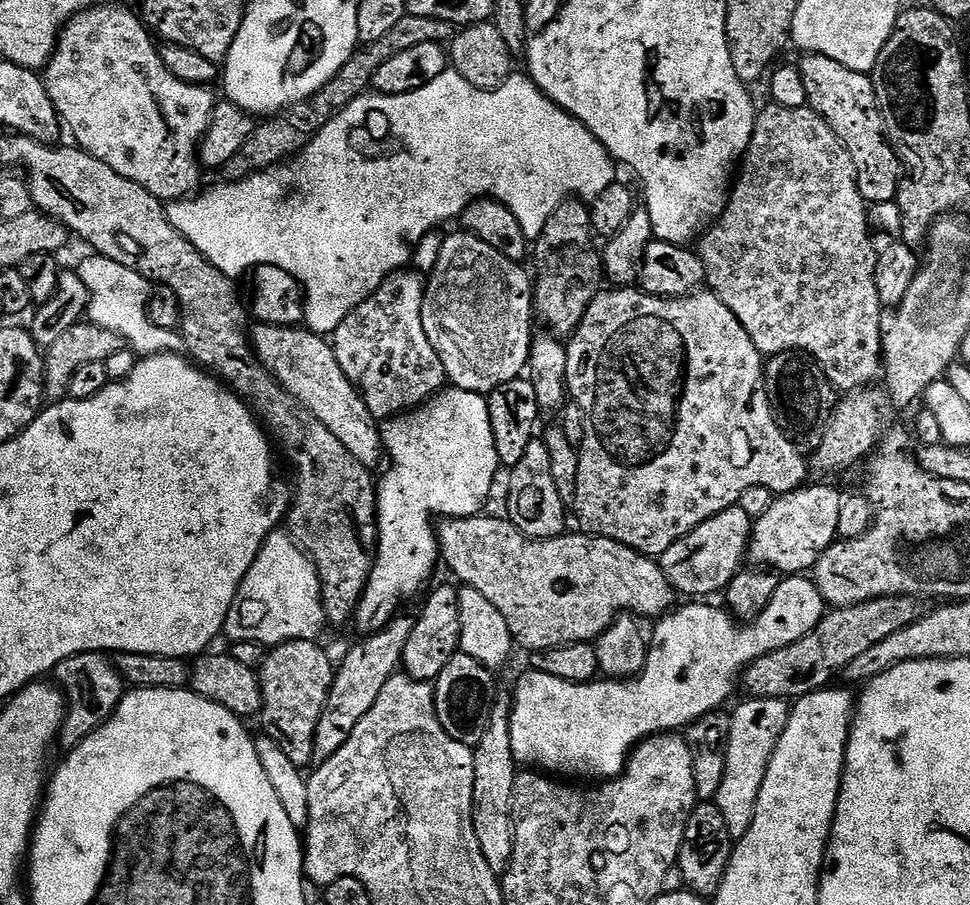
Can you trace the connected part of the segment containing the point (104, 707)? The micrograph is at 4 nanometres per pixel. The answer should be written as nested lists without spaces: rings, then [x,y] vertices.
[[[83,652],[74,654],[62,662],[54,670],[55,687],[64,693],[64,724],[60,727],[59,747],[71,750],[94,734],[116,712],[120,700],[126,691],[124,678],[116,669],[115,663],[105,653]]]

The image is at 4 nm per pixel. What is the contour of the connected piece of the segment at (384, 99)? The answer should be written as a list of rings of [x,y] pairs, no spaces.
[[[447,70],[410,93],[360,95],[335,116],[327,117],[320,132],[311,137],[309,144],[295,158],[254,173],[236,183],[221,182],[217,188],[205,187],[191,198],[171,201],[166,211],[170,226],[174,226],[174,230],[178,230],[182,238],[189,240],[222,274],[240,278],[243,272],[251,273],[257,264],[280,266],[282,270],[286,270],[286,274],[293,276],[304,291],[304,324],[308,331],[328,338],[336,333],[346,314],[350,314],[363,300],[370,298],[370,294],[374,294],[374,290],[382,286],[387,276],[393,276],[395,272],[411,265],[416,245],[424,236],[435,233],[440,228],[439,224],[444,224],[447,220],[455,221],[464,213],[464,207],[468,204],[487,198],[506,205],[510,214],[518,218],[525,238],[534,242],[542,234],[546,222],[550,222],[550,214],[554,214],[554,210],[558,210],[564,200],[572,197],[585,202],[596,200],[602,190],[617,183],[616,171],[618,165],[604,149],[602,142],[594,138],[592,131],[581,120],[575,120],[569,112],[562,110],[552,99],[545,96],[531,76],[513,74],[502,86],[487,89],[470,86],[470,82],[462,78],[462,74]]]

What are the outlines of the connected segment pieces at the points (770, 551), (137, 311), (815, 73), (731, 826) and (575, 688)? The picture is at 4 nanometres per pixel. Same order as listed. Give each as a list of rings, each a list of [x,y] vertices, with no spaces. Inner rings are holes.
[[[812,484],[801,486],[793,492],[777,495],[772,501],[770,510],[766,514],[755,517],[752,525],[752,537],[748,539],[747,559],[753,565],[763,566],[777,574],[808,574],[815,569],[821,554],[832,544],[836,543],[838,537],[838,510],[842,492],[831,488],[828,484]]]
[[[88,254],[88,257],[78,265],[82,282],[88,291],[87,319],[91,323],[114,334],[124,340],[125,345],[133,353],[141,357],[158,356],[161,354],[176,354],[182,348],[182,336],[176,330],[162,330],[154,326],[148,317],[148,297],[150,295],[150,281],[142,274],[122,266],[122,262],[114,262],[105,256]]]
[[[811,54],[799,58],[798,67],[808,95],[807,107],[813,108],[828,123],[850,154],[862,198],[869,205],[893,203],[902,183],[902,165],[884,132],[871,75],[850,70],[842,62],[834,62],[834,58]]]
[[[748,698],[745,701],[745,704],[740,704],[733,710],[732,720],[730,716],[726,724],[724,776],[720,780],[714,801],[733,841],[743,838],[746,830],[750,830],[750,822],[754,822],[762,778],[766,778],[768,763],[778,746],[778,738],[782,738],[782,730],[786,730],[790,711],[789,701],[786,700]]]
[[[708,602],[685,604],[688,604],[685,608],[677,607],[659,617],[660,625],[650,632],[644,668],[635,678],[600,678],[591,684],[575,684],[545,672],[528,670],[517,682],[512,696],[510,742],[517,765],[560,778],[581,776],[584,780],[603,782],[623,772],[632,749],[646,737],[687,729],[698,718],[720,710],[732,696],[734,620],[723,607],[711,608]]]

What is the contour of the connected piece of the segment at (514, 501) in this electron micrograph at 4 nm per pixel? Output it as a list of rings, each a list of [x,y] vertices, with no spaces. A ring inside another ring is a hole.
[[[534,438],[518,464],[510,468],[508,476],[508,512],[507,519],[511,520],[524,536],[532,540],[549,540],[555,536],[565,535],[564,512],[566,506],[558,496],[554,486],[553,471],[550,466],[550,451],[544,445],[543,439]]]

